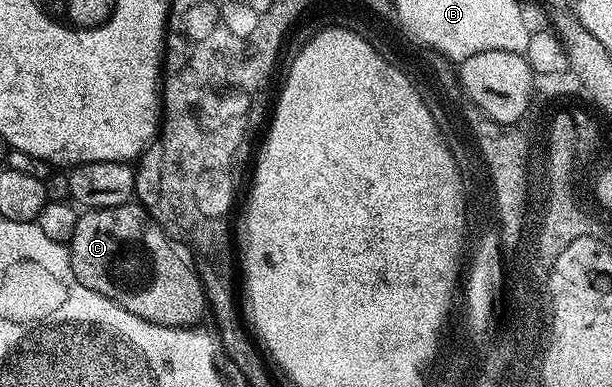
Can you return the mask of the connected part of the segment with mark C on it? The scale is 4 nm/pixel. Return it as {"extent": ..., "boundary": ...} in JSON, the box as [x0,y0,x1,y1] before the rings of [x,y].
{"extent":[68,201,207,327],"boundary":[[[131,201],[108,209],[83,210],[76,221],[76,233],[72,233],[68,246],[72,269],[80,285],[88,285],[88,289],[108,297],[144,321],[165,327],[188,327],[197,324],[202,310],[207,310],[206,292],[202,289],[202,280],[194,270],[193,262],[188,261],[174,240],[162,230],[162,226],[137,202]]]}

